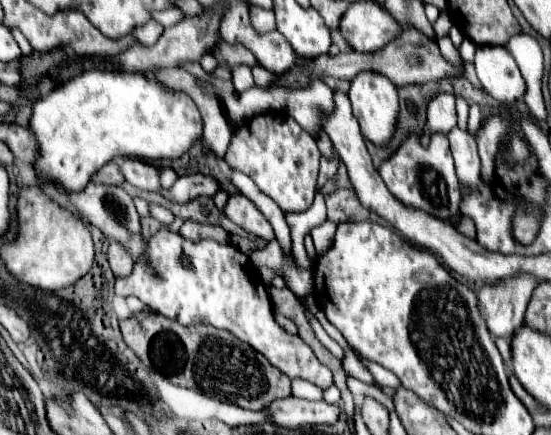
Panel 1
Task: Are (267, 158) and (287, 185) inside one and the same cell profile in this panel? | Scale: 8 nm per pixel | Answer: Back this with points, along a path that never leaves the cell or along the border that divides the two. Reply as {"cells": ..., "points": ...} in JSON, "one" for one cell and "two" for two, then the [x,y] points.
{"cells":"one","points":[[281,173]]}

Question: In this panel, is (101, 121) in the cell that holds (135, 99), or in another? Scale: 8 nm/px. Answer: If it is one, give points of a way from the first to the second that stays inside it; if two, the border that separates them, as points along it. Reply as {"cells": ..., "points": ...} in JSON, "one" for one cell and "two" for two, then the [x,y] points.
{"cells":"one","points":[[118,110]]}

